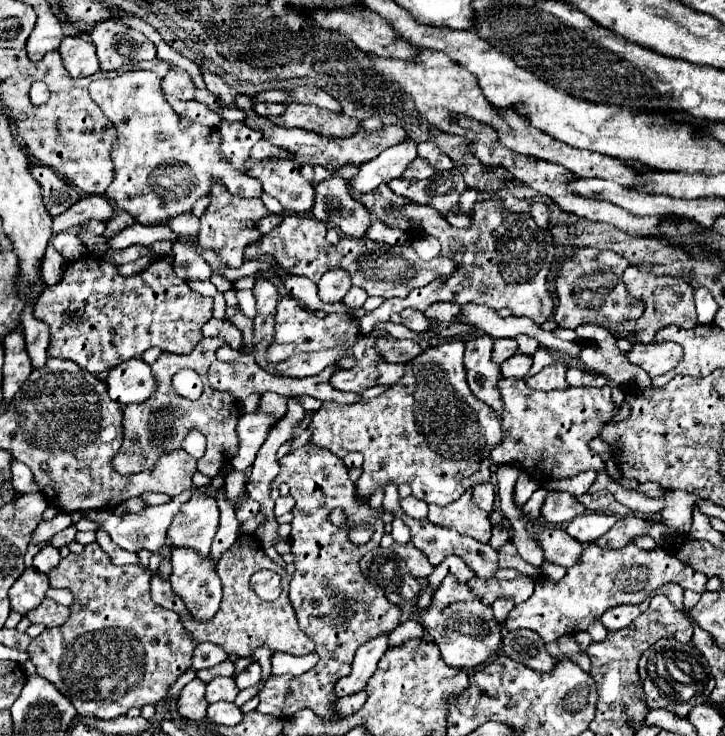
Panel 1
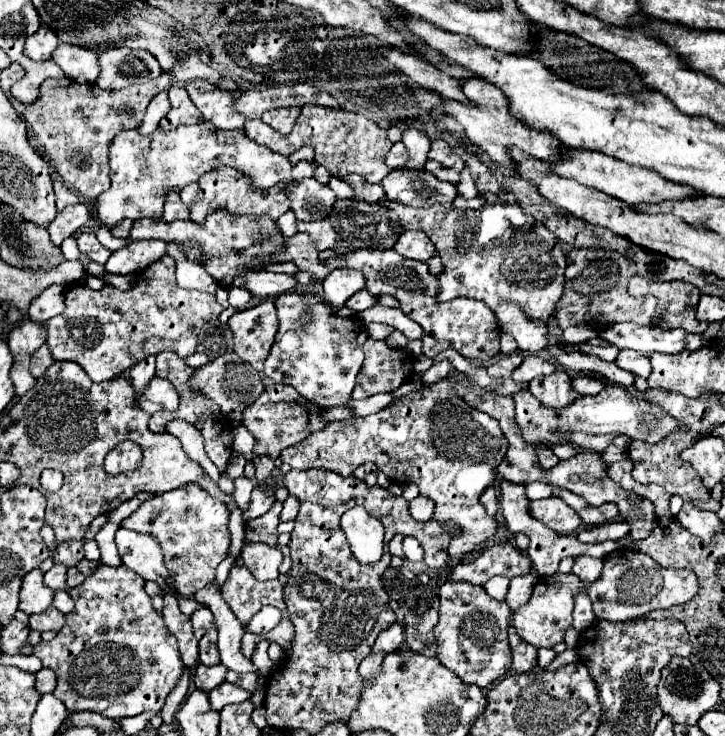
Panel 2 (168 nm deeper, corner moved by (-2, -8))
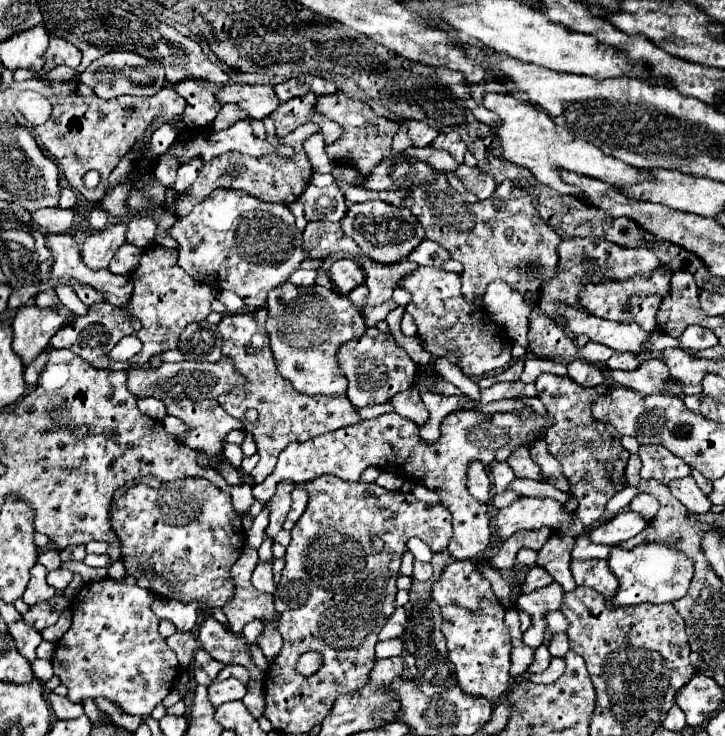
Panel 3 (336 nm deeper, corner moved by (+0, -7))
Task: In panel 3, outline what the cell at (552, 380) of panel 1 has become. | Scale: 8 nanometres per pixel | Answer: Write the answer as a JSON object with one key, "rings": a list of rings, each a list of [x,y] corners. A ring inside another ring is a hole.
{"rings":[[[542,374],[536,380],[538,398],[542,400],[548,414],[556,420],[556,424],[546,432],[548,450],[564,468],[564,476],[570,482],[570,494],[580,504],[576,510],[576,518],[586,528],[590,528],[594,522],[602,518],[606,502],[626,486],[624,468],[628,464],[630,452],[620,444],[620,432],[616,432],[614,426],[596,420],[590,410],[596,396],[606,394],[610,388],[610,384],[584,388],[572,382],[568,376],[554,374]]]}

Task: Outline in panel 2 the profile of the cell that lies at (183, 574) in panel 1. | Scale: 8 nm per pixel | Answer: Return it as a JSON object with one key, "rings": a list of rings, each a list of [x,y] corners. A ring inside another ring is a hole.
{"rings":[[[198,607],[192,615],[190,615],[192,627],[194,627],[194,637],[200,643],[200,663],[202,665],[218,665],[220,663],[220,655],[218,655],[218,647],[216,647],[216,635],[218,635],[218,625],[214,621],[214,615],[208,607]]]}

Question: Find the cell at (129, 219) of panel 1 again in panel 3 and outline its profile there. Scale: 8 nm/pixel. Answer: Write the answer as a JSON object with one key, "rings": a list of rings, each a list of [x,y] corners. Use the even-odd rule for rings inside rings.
{"rings":[[[214,190],[208,198],[204,198],[194,210],[178,218],[174,228],[170,230],[172,238],[178,242],[178,266],[196,278],[196,282],[204,282],[214,290],[232,290],[236,292],[246,306],[262,308],[266,306],[266,294],[286,282],[294,270],[300,268],[302,260],[308,258],[308,252],[302,246],[302,232],[294,224],[294,214],[288,206],[262,202],[242,190]]]}

